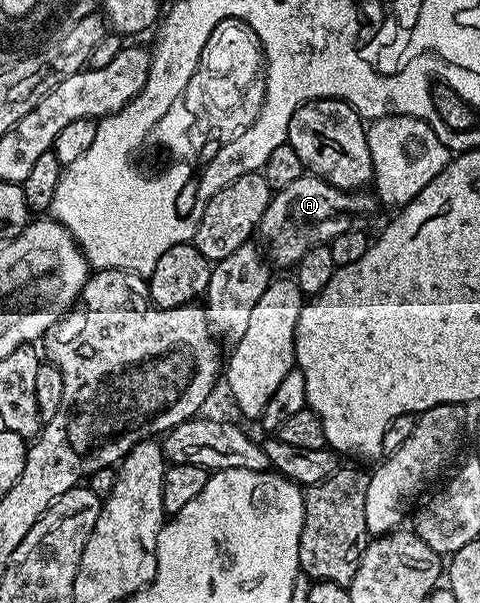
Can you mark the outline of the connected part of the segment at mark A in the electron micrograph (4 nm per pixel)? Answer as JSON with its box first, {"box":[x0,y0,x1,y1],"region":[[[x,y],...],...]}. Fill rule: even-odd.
{"box":[257,175,375,266],"region":[[[304,175],[296,179],[296,183],[288,183],[288,187],[277,190],[271,196],[268,211],[264,211],[257,232],[266,236],[270,244],[268,257],[275,266],[293,266],[312,247],[329,245],[336,235],[351,229],[355,224],[354,217],[372,212],[374,205],[375,198],[370,193],[366,194],[366,191],[338,189],[321,177]]]}

